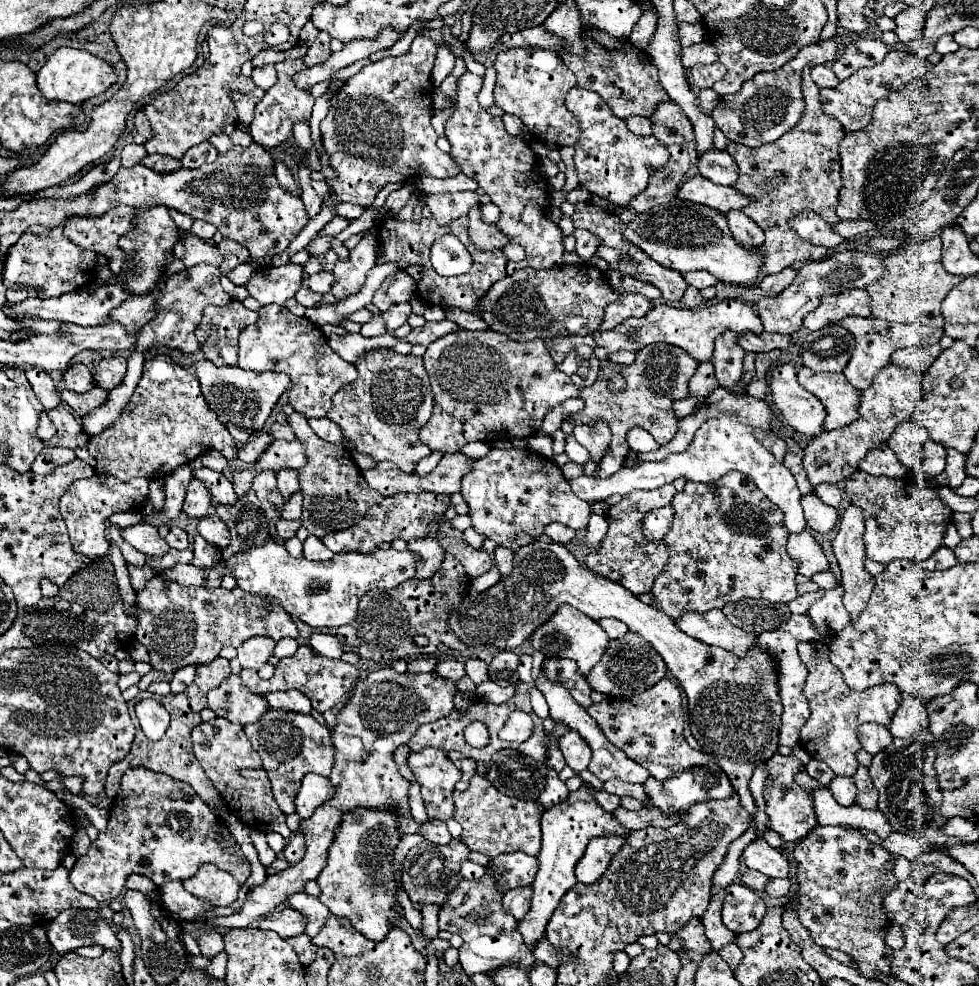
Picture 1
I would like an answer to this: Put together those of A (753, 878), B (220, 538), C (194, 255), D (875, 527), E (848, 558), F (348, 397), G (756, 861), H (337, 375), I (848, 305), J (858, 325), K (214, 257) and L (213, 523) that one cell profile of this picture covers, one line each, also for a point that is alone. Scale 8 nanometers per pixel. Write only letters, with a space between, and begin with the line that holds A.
A
B L
C K
D
E
F
G
H
I
J

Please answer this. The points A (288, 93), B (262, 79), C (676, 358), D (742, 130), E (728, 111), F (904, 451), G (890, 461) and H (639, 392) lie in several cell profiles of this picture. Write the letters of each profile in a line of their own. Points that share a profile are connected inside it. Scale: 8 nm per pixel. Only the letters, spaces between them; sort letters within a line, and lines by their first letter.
A
B
C H
D E
F
G

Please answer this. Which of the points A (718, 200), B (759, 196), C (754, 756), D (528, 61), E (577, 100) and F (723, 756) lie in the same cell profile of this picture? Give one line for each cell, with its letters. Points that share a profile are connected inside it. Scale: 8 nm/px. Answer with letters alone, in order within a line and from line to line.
A
B
C F
D
E

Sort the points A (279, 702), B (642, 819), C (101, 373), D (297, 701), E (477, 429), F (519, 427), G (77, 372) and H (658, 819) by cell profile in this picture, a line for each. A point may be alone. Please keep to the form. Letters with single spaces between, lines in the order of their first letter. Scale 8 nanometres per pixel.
A D
B H
C
E F
G

